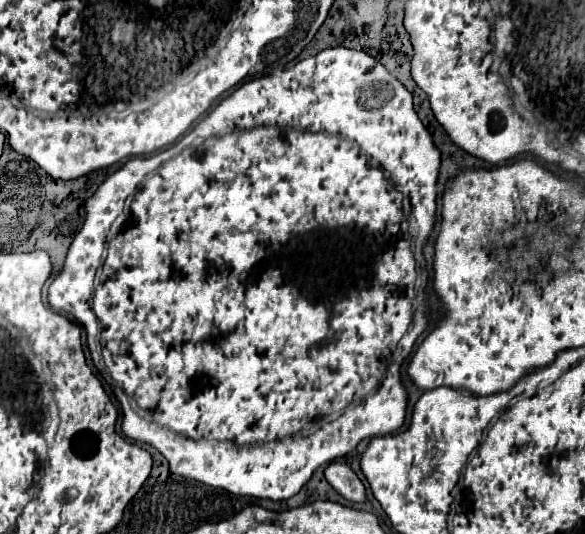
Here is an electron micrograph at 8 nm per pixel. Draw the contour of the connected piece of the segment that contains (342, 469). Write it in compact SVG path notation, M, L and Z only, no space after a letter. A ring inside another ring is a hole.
M332 462L324 470L330 486L348 502L366 502L366 488L354 470L344 462Z

